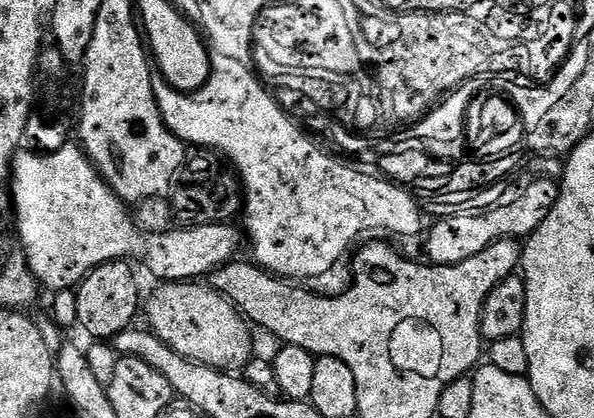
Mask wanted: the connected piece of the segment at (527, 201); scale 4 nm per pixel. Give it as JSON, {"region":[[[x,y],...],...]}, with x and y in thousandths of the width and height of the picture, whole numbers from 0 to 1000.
{"region":[[[899,426],[886,452],[874,457],[865,481],[842,483],[833,498],[820,495],[813,505],[778,510],[773,517],[746,517],[729,529],[714,565],[714,612],[722,629],[741,636],[768,636],[837,574],[870,574],[896,562],[923,522],[929,493],[939,481],[941,433]]]}

